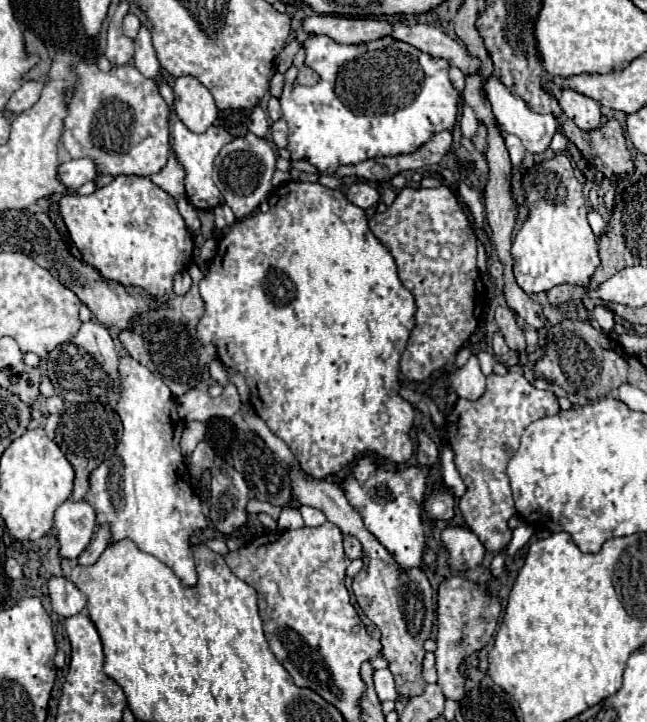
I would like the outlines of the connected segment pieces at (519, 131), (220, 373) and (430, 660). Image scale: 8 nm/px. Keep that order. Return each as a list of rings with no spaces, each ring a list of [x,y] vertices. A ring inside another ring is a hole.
[[[496,75],[484,77],[484,91],[486,91],[486,97],[488,97],[490,105],[492,105],[494,117],[496,117],[496,121],[500,123],[500,127],[502,127],[506,133],[516,135],[516,137],[522,141],[522,145],[526,147],[528,153],[538,155],[538,153],[544,153],[544,151],[548,149],[548,145],[550,145],[554,133],[558,131],[558,119],[556,119],[554,115],[534,113],[534,111],[528,107],[528,103],[526,103],[522,97],[514,95],[514,93],[500,81],[500,77],[496,77]]]
[[[212,359],[208,363],[208,371],[210,371],[212,379],[216,379],[218,383],[222,383],[222,385],[228,383],[228,379],[226,379],[226,367],[224,367],[224,363],[220,359]]]
[[[426,653],[422,661],[422,677],[426,683],[436,683],[436,669],[434,669],[434,653]]]

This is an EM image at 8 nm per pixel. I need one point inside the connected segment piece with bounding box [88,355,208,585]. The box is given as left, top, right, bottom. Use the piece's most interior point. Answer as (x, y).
(141, 491)

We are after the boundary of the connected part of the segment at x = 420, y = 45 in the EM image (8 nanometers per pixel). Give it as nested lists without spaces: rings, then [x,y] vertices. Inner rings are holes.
[[[396,25],[394,39],[406,41],[414,45],[416,49],[432,55],[446,59],[450,67],[458,67],[464,75],[476,75],[482,71],[482,63],[478,57],[470,55],[464,45],[448,37],[444,31],[432,27],[432,25]]]

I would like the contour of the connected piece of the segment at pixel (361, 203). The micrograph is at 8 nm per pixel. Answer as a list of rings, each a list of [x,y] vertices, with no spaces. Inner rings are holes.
[[[354,183],[354,185],[348,189],[346,197],[348,197],[354,205],[358,205],[358,207],[362,207],[362,209],[374,207],[374,205],[378,203],[378,199],[380,199],[378,191],[376,191],[372,185],[368,185],[368,183]]]

